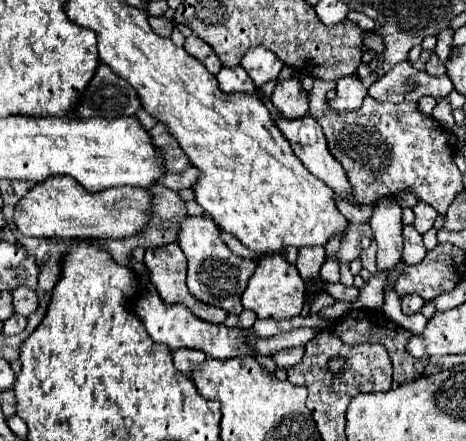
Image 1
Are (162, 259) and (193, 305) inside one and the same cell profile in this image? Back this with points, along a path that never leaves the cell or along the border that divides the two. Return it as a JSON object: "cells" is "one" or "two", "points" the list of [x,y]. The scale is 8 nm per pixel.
{"cells":"one","points":[[175,290]]}

